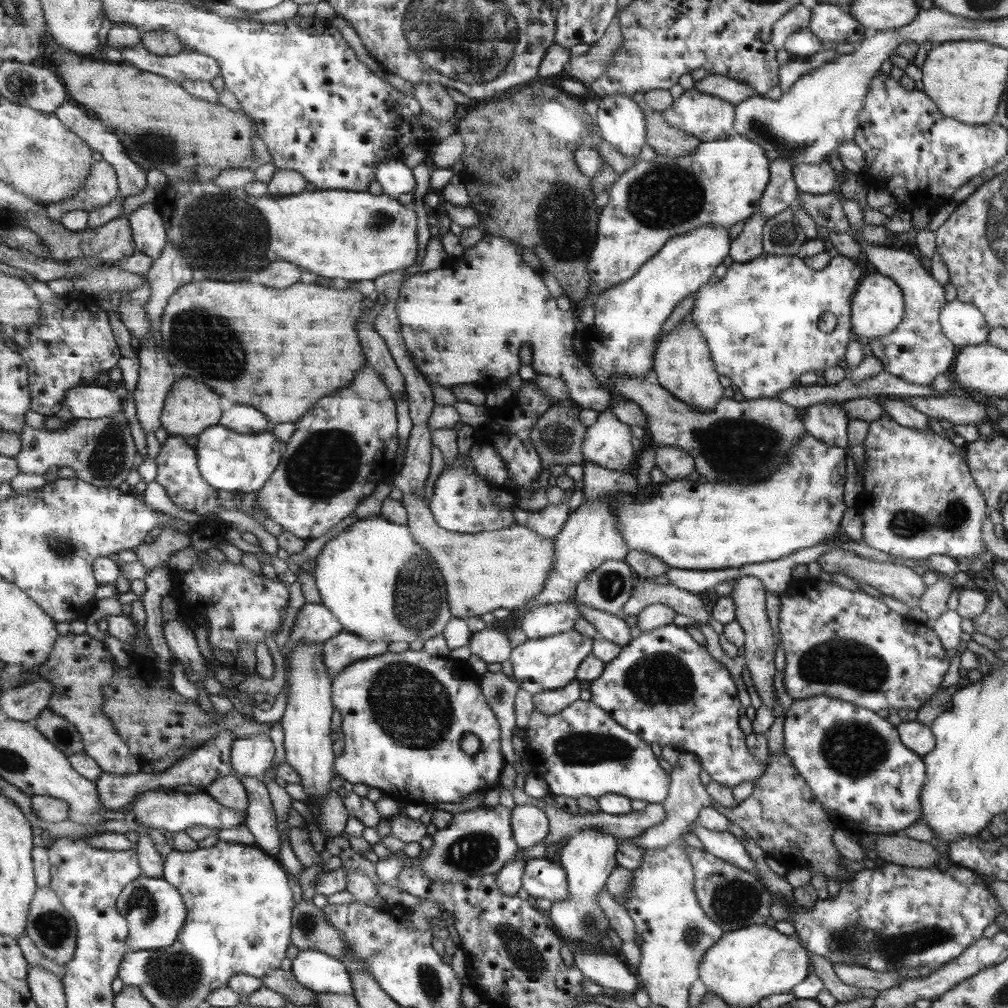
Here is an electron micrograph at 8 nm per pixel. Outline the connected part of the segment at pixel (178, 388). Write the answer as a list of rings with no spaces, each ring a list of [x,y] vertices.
[[[181,377],[169,391],[162,414],[162,428],[174,436],[197,436],[221,422],[224,411],[219,404],[219,394],[210,386],[189,377]]]

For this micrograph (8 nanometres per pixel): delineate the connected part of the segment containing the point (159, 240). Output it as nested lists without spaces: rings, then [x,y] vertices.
[[[152,200],[127,216],[134,232],[137,250],[157,260],[168,245],[165,220]]]

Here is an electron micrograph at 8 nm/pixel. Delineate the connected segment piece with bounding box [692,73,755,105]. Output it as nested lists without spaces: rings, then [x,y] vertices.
[[[709,73],[697,82],[693,82],[693,88],[697,92],[713,95],[721,101],[736,105],[743,100],[755,95],[753,89],[749,89],[741,80],[733,80],[726,76]]]

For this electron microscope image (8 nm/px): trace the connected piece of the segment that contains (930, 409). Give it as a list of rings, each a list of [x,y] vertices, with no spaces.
[[[939,395],[935,396],[914,396],[914,397],[907,397],[905,399],[902,399],[902,401],[907,406],[912,406],[915,410],[921,411],[925,416],[928,416],[929,418],[936,418],[938,420],[946,420],[947,422],[950,422],[953,425],[957,424],[966,424],[966,425],[977,425],[982,418],[985,416],[985,403],[979,400],[974,400],[970,396],[968,397],[961,397],[961,396],[955,396],[955,395],[948,395],[944,396]]]

